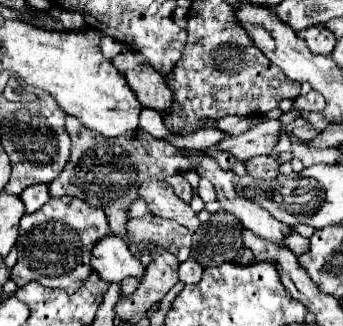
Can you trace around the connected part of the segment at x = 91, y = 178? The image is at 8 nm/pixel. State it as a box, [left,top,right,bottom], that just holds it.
[49,116,191,238]

